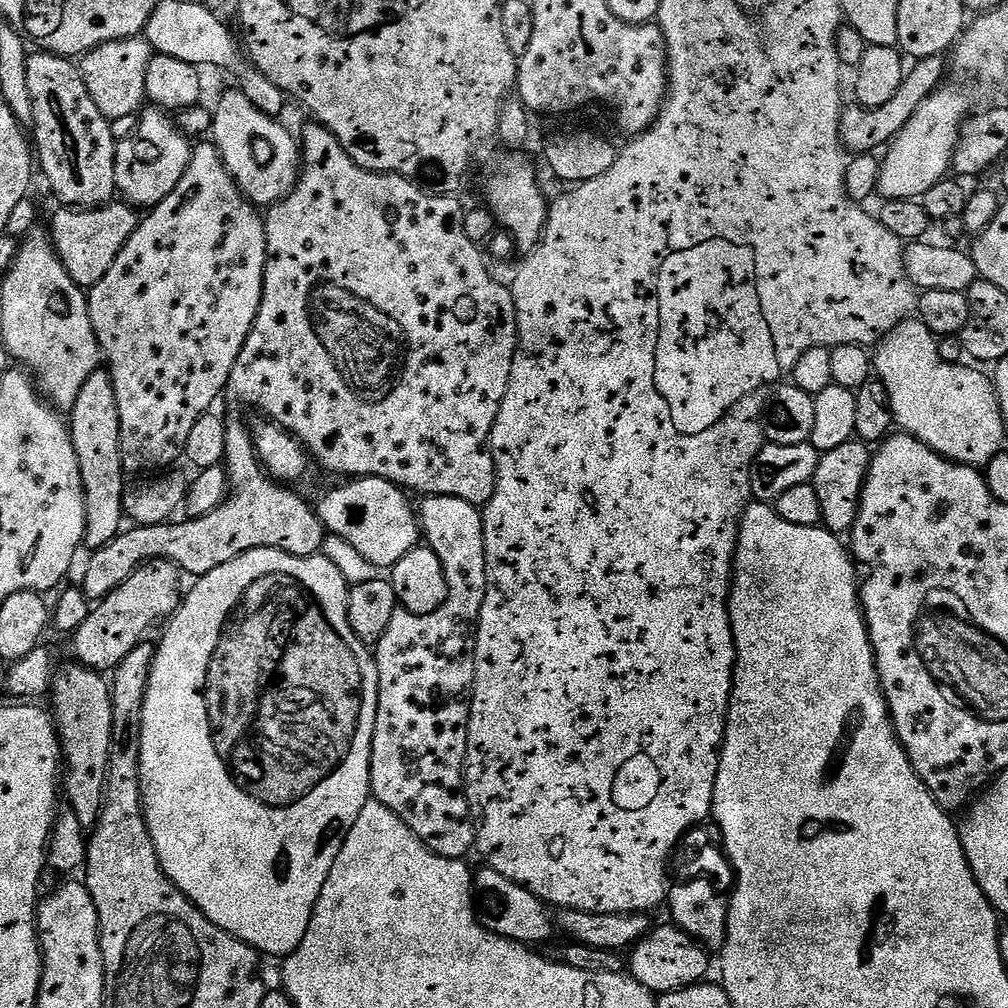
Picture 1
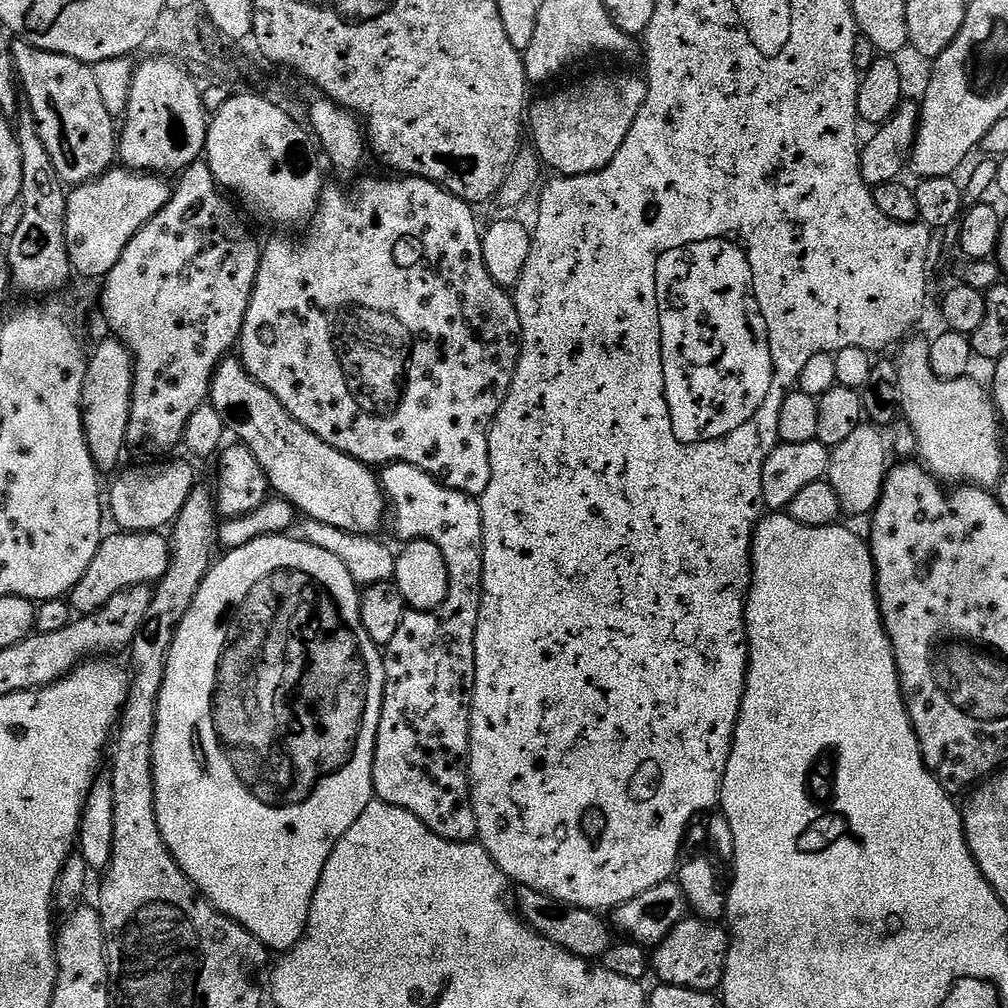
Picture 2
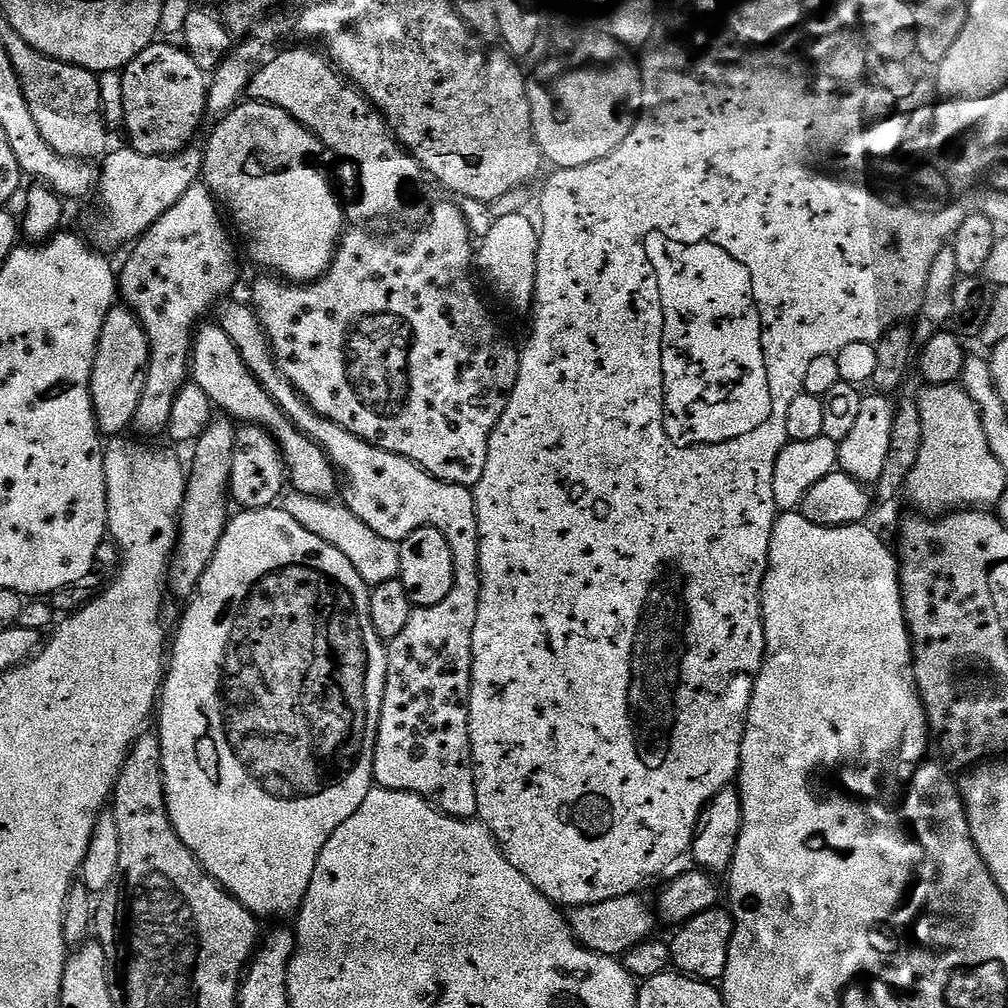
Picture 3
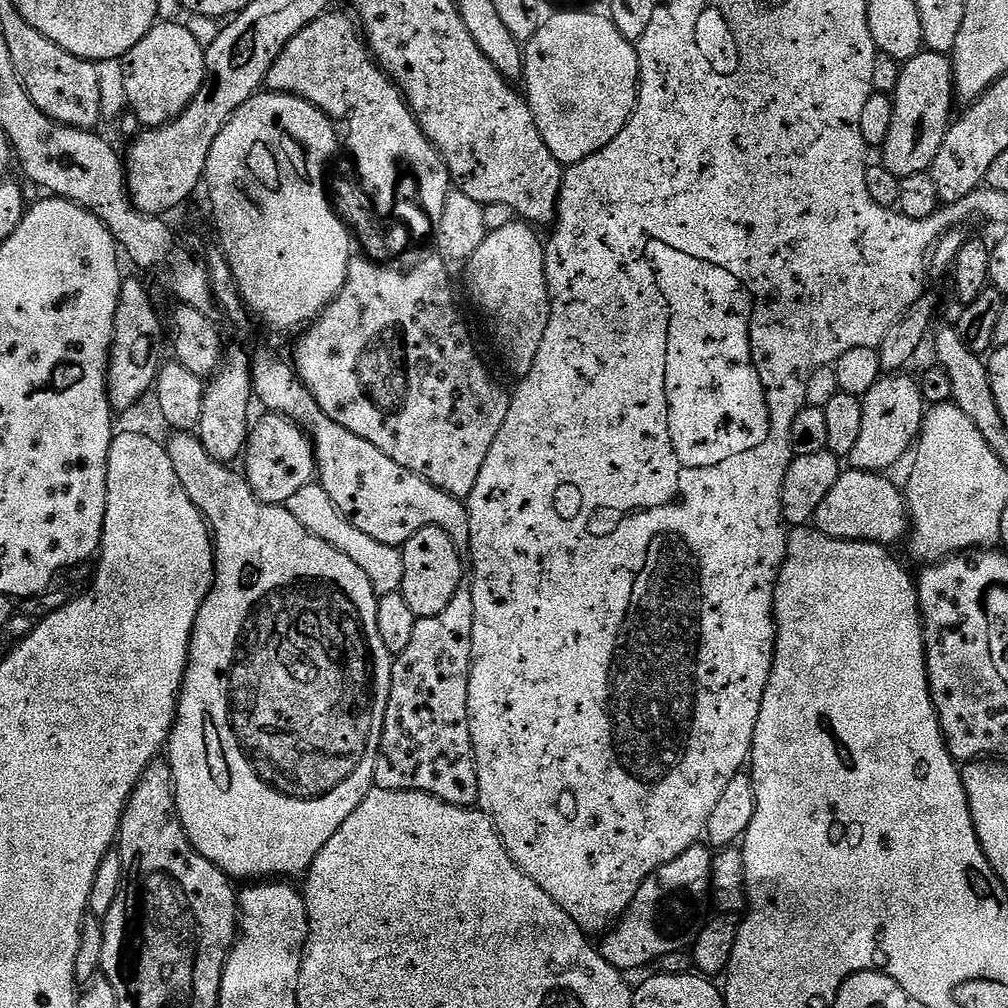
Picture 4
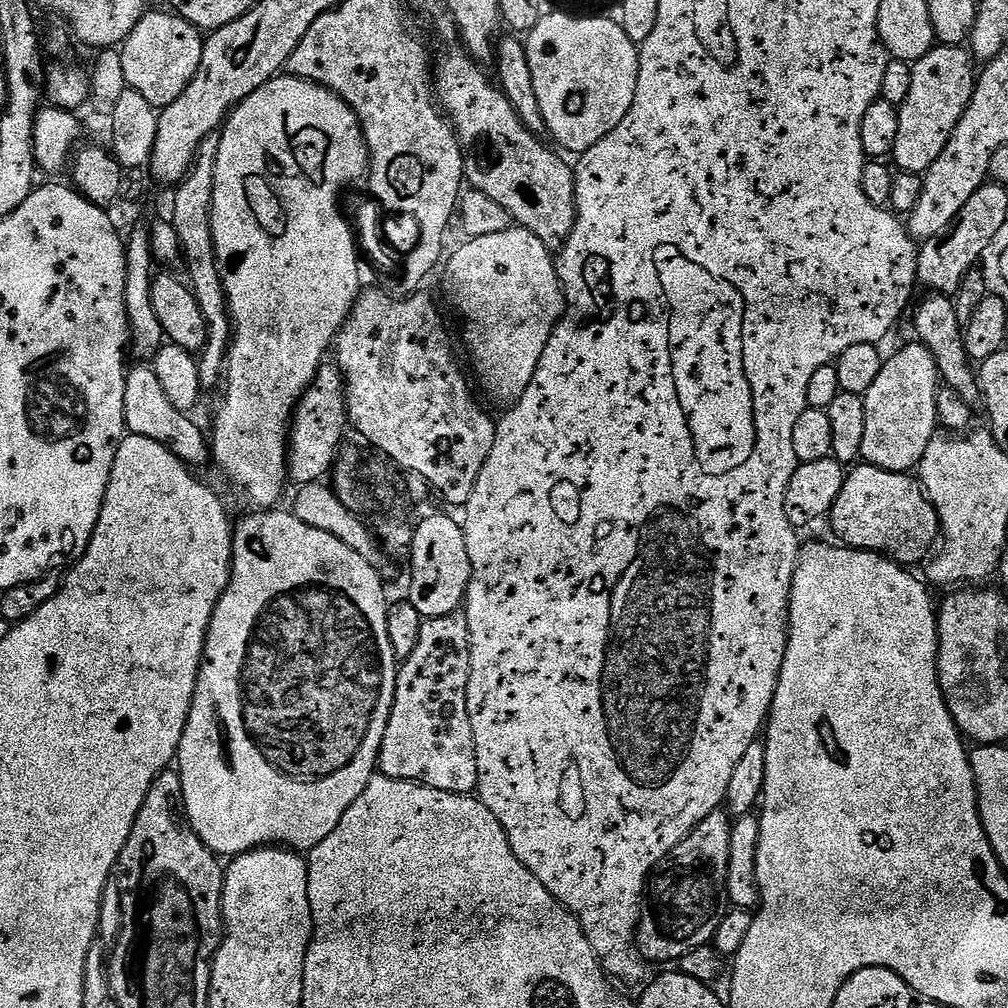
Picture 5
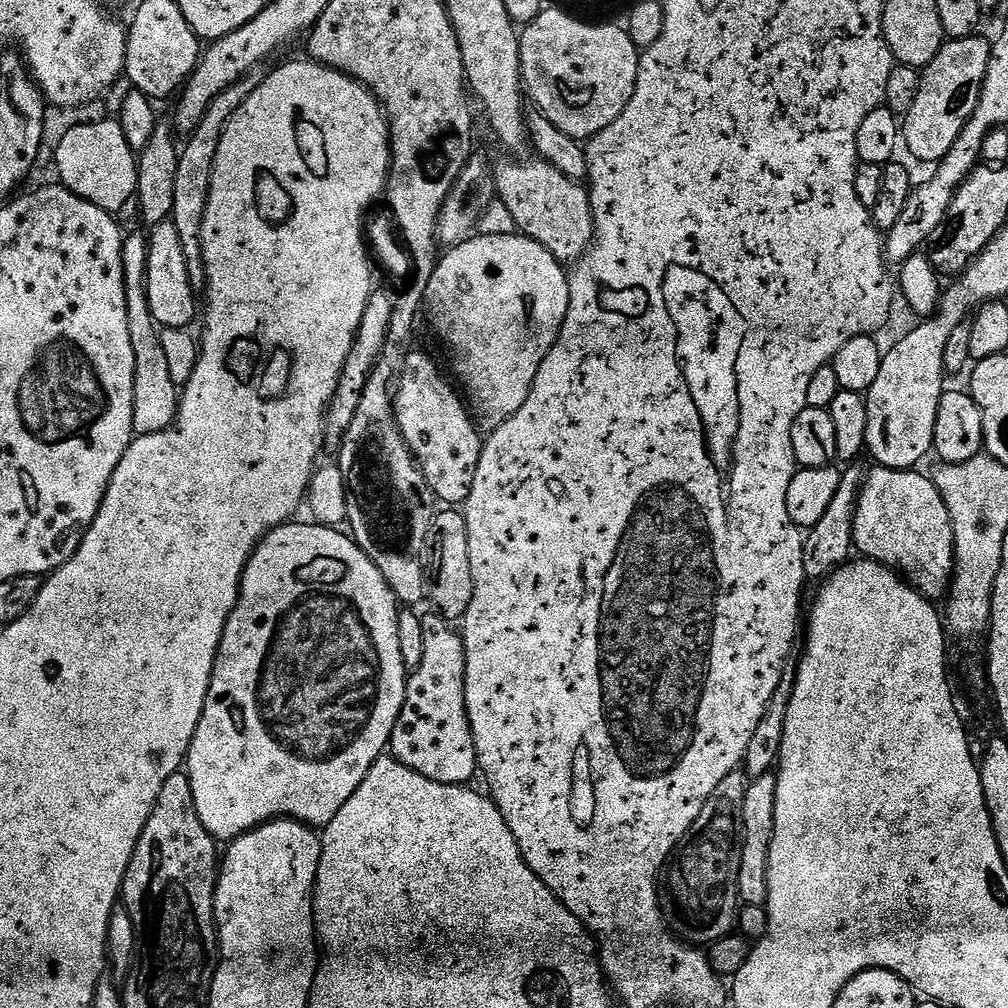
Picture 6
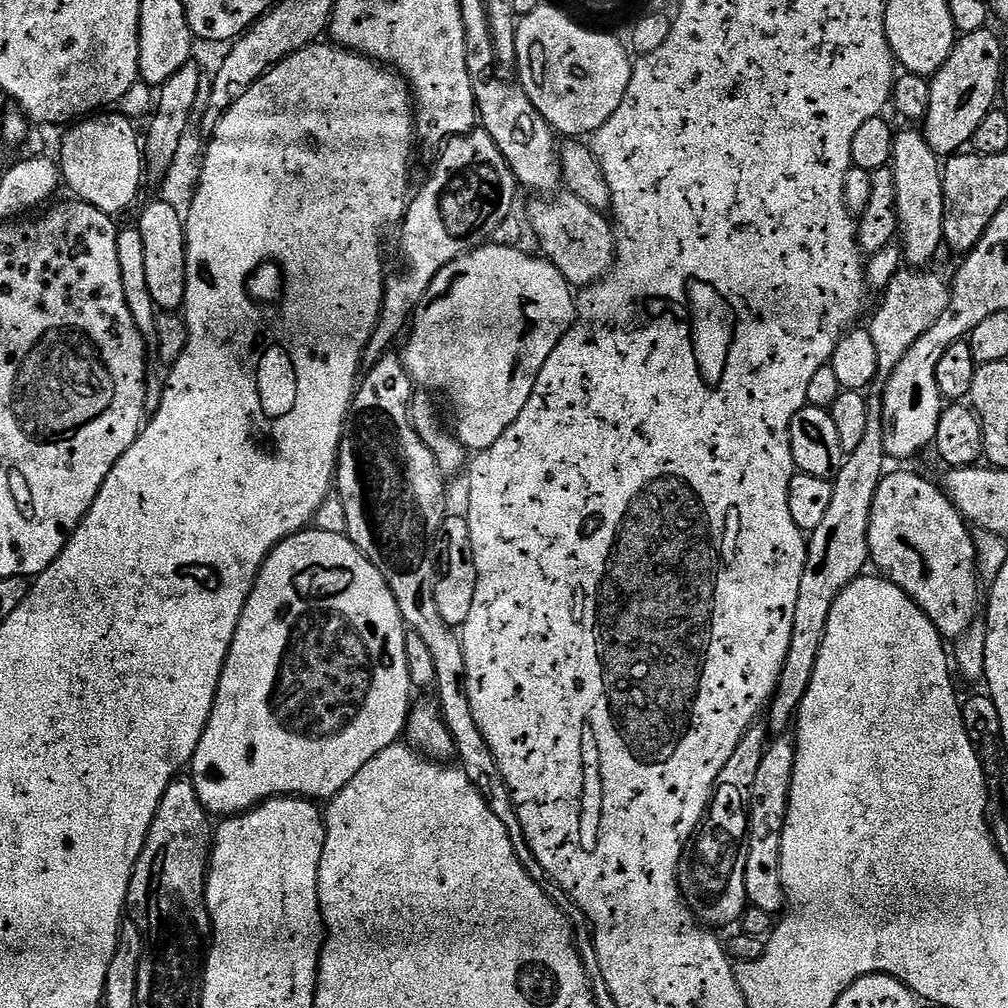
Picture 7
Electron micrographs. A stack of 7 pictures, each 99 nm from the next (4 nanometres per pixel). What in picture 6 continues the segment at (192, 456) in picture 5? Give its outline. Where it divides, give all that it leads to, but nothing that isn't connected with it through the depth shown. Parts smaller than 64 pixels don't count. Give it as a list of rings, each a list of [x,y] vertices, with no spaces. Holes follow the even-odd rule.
[[[142,231],[127,233],[122,246],[124,289],[126,290],[126,318],[130,322],[130,346],[134,346],[134,388],[132,390],[132,431],[136,436],[162,432],[176,423],[178,386],[170,378],[166,354],[160,341],[161,329],[154,322],[146,294],[146,266],[148,265],[148,237]]]

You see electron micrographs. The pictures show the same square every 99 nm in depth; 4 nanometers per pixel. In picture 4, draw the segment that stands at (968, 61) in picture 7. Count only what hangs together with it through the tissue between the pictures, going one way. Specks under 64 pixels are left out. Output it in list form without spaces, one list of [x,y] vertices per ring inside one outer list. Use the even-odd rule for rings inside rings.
[[[922,50],[914,58],[903,61],[898,78],[898,86],[894,93],[892,109],[894,118],[890,122],[890,134],[886,134],[886,142],[882,146],[882,163],[890,174],[895,176],[909,176],[931,169],[934,158],[938,158],[938,150],[942,146],[942,138],[946,138],[948,125],[953,119],[952,100],[954,101],[954,74],[951,59],[943,52],[929,52]]]

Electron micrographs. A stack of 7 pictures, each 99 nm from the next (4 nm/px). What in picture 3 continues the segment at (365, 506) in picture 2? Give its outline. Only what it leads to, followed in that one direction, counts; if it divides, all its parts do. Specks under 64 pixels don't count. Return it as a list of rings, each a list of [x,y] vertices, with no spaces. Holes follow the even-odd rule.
[[[219,323],[207,324],[195,333],[190,365],[191,379],[200,387],[202,394],[206,394],[219,411],[221,408],[225,417],[244,426],[262,428],[276,439],[276,445],[284,456],[287,479],[297,493],[325,501],[334,497],[335,492],[337,495],[338,473],[328,461],[328,455],[310,437],[299,432],[292,419],[276,405],[274,398],[266,394],[263,386],[250,374],[246,362],[242,362],[242,354],[238,354],[234,342],[230,342],[228,335],[220,329]]]

